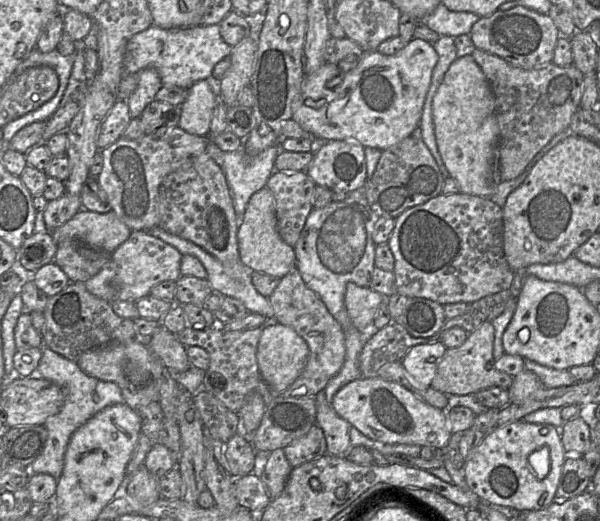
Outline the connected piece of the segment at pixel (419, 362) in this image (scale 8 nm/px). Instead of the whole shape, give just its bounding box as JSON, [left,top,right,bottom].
[401,341,445,387]

